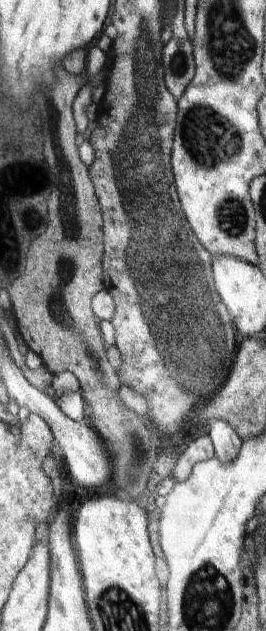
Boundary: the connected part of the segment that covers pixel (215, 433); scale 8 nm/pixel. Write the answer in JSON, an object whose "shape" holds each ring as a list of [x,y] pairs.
{"shape":[[[212,420],[207,425],[215,457],[225,464],[234,461],[241,449],[239,434],[223,420]]]}

